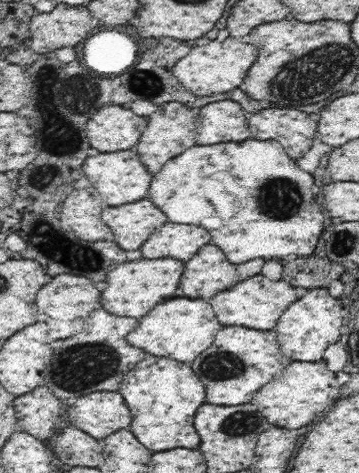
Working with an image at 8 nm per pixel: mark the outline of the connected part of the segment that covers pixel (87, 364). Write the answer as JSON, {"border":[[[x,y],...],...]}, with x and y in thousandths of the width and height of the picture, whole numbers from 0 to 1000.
{"border":[[[262,655],[251,664],[251,685],[212,710],[139,723],[148,753],[128,791],[123,816],[134,818],[162,841],[240,837],[262,829],[323,829],[345,791],[407,757],[409,744],[370,734],[351,723],[357,702],[384,689],[384,677],[312,668],[295,655]]]}

